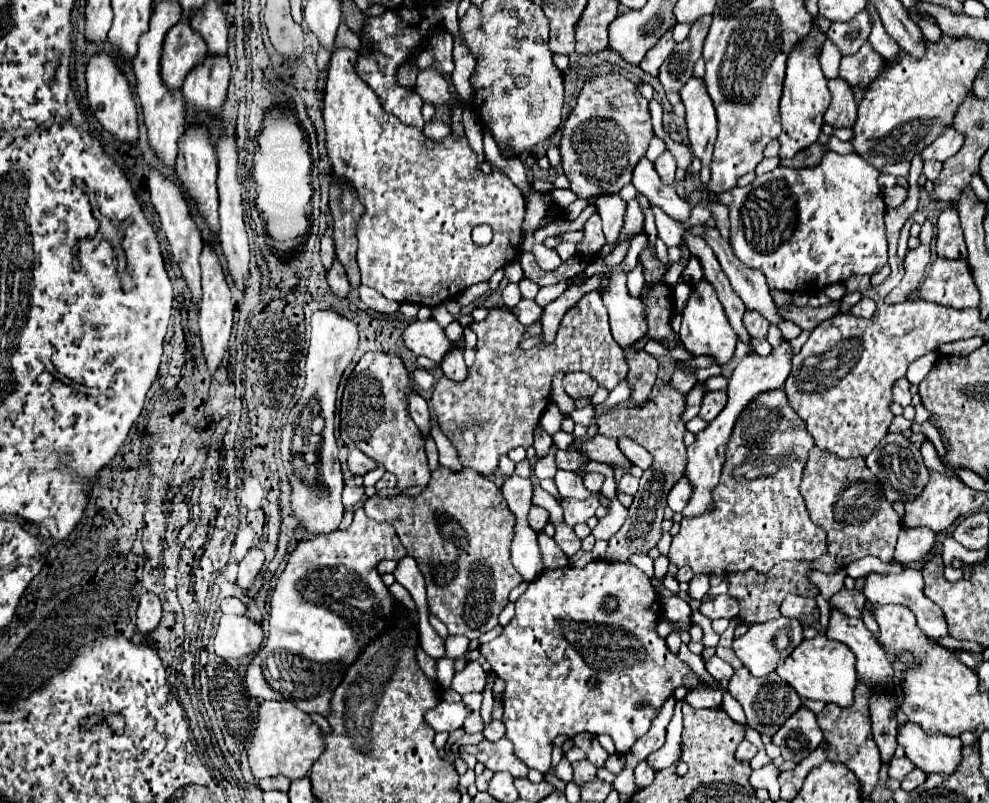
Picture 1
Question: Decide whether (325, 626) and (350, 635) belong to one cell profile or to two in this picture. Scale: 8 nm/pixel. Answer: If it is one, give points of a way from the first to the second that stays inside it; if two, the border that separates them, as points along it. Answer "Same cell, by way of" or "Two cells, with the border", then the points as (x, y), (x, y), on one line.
Same cell, by way of (335, 633)

